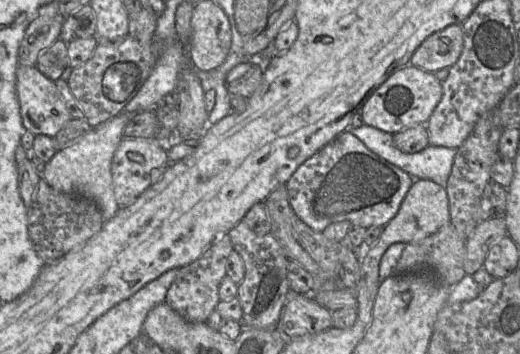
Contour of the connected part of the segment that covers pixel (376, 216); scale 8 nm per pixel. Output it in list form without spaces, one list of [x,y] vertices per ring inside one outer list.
[[[345,131],[303,162],[286,182],[289,202],[296,215],[316,232],[329,225],[349,221],[352,226],[384,227],[398,212],[415,179],[408,173],[372,152],[353,135]]]

